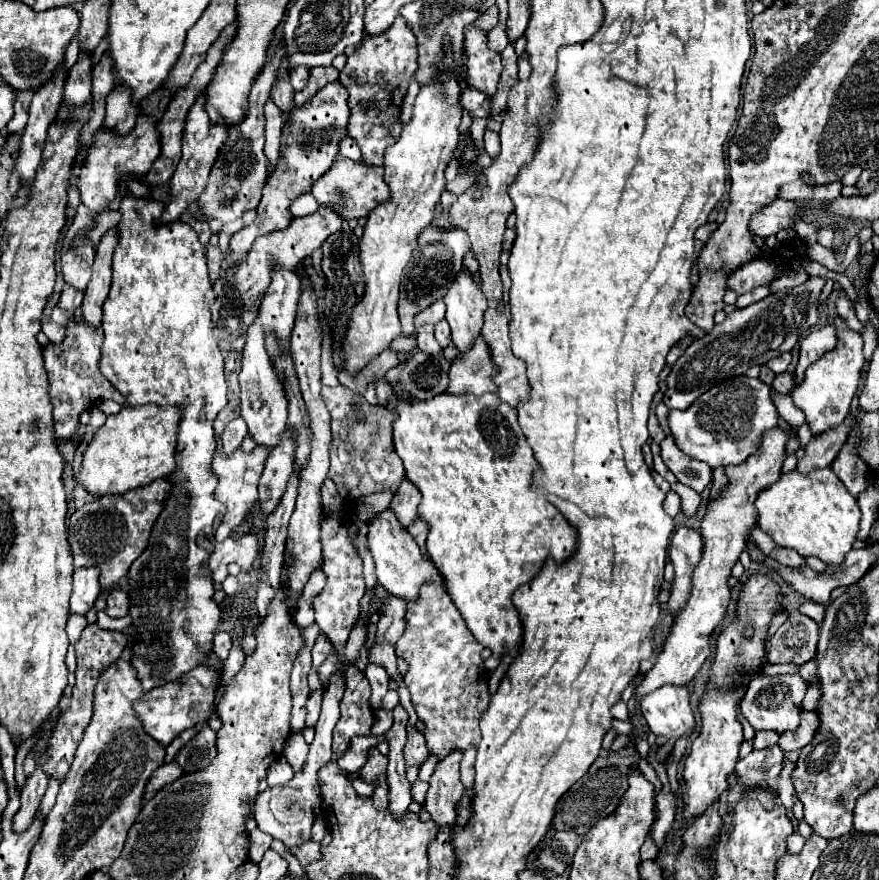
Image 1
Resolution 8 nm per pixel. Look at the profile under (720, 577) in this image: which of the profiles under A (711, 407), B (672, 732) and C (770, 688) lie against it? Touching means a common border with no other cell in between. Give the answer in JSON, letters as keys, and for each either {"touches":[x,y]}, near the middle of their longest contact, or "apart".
{"A":{"touches":[755,450]},"B":{"touches":[661,686]},"C":"apart"}

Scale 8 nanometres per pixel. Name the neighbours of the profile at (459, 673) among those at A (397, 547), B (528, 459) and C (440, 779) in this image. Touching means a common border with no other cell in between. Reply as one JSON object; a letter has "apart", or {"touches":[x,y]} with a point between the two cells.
{"A":{"touches":[423,585]},"B":{"touches":[464,619]},"C":{"touches":[450,751]}}

